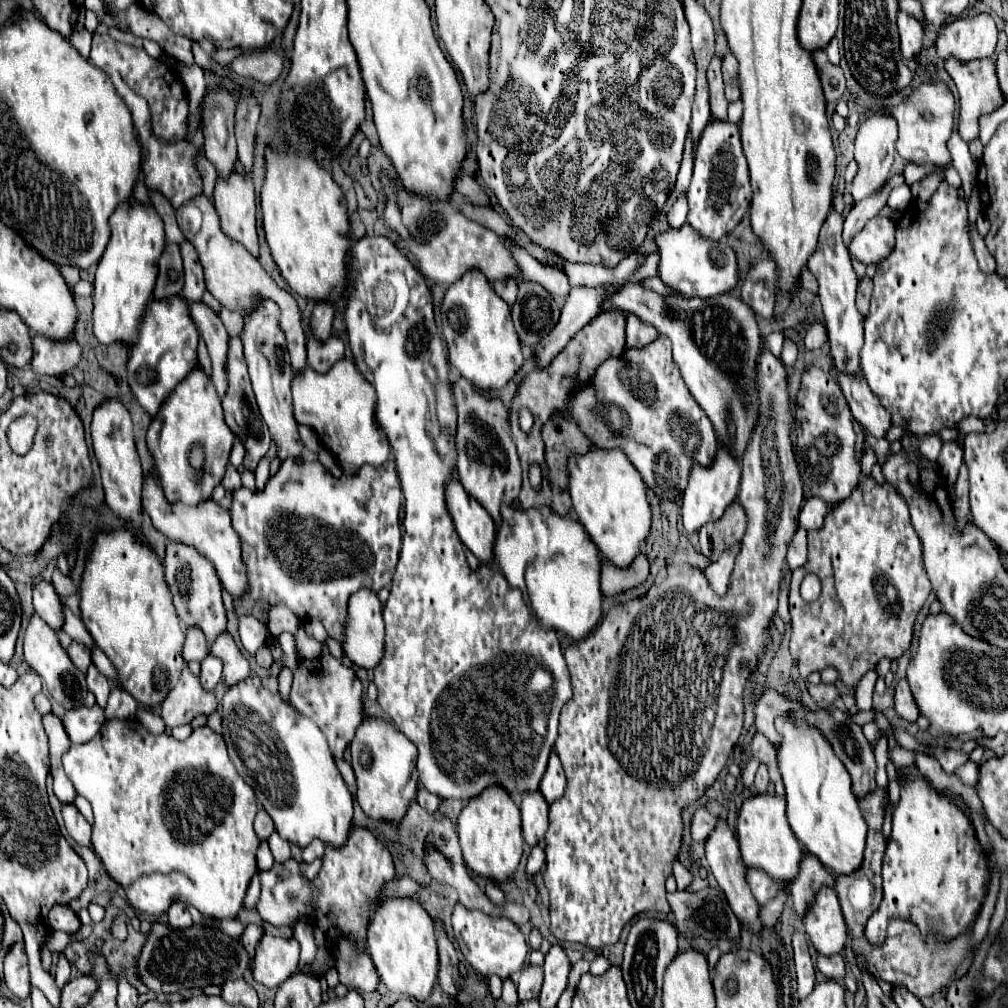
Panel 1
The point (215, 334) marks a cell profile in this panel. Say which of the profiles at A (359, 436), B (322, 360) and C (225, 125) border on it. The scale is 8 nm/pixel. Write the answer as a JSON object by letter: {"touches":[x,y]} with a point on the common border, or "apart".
{"A":"apart","B":"apart","C":"apart"}

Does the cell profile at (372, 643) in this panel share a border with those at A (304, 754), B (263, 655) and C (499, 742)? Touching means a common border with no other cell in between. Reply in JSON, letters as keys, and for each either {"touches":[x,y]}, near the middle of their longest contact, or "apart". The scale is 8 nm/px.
{"A":"apart","B":"apart","C":{"touches":[384,637]}}

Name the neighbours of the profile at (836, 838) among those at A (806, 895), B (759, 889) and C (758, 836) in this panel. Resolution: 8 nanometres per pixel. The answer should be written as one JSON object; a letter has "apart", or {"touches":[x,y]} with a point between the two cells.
{"A":{"touches":[821,864]},"B":"apart","C":{"touches":[789,826]}}

